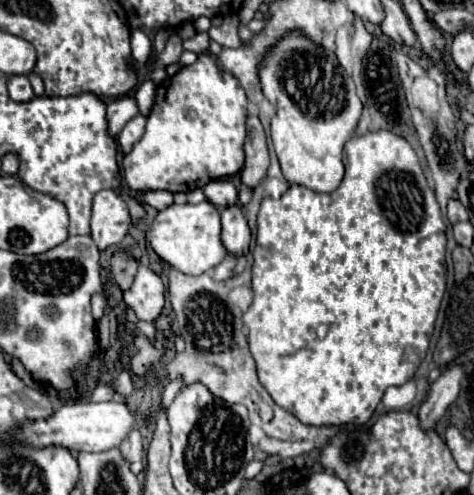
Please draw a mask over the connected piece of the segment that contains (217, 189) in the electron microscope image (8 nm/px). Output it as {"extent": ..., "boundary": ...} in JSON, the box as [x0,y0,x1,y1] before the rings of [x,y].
{"extent":[202,178,238,207],"boundary":[[[229,178],[215,179],[202,187],[206,199],[216,207],[230,207],[238,201],[238,191]]]}

